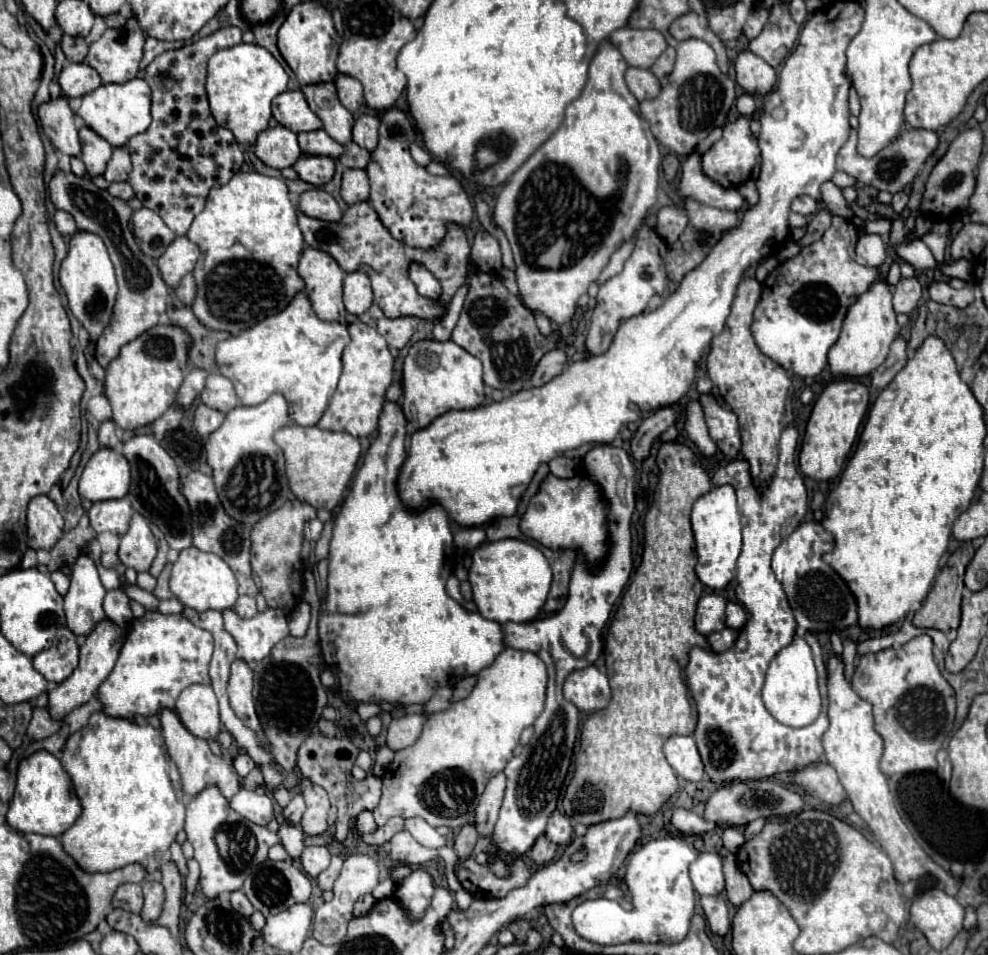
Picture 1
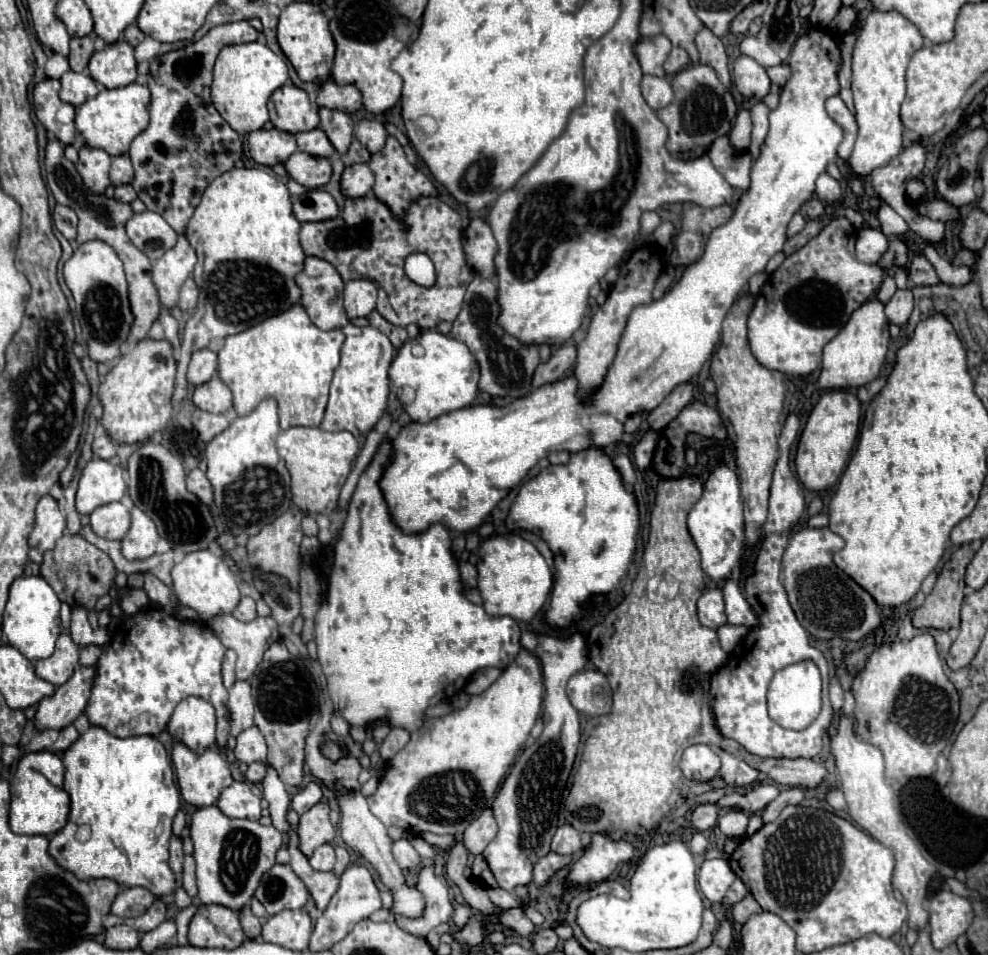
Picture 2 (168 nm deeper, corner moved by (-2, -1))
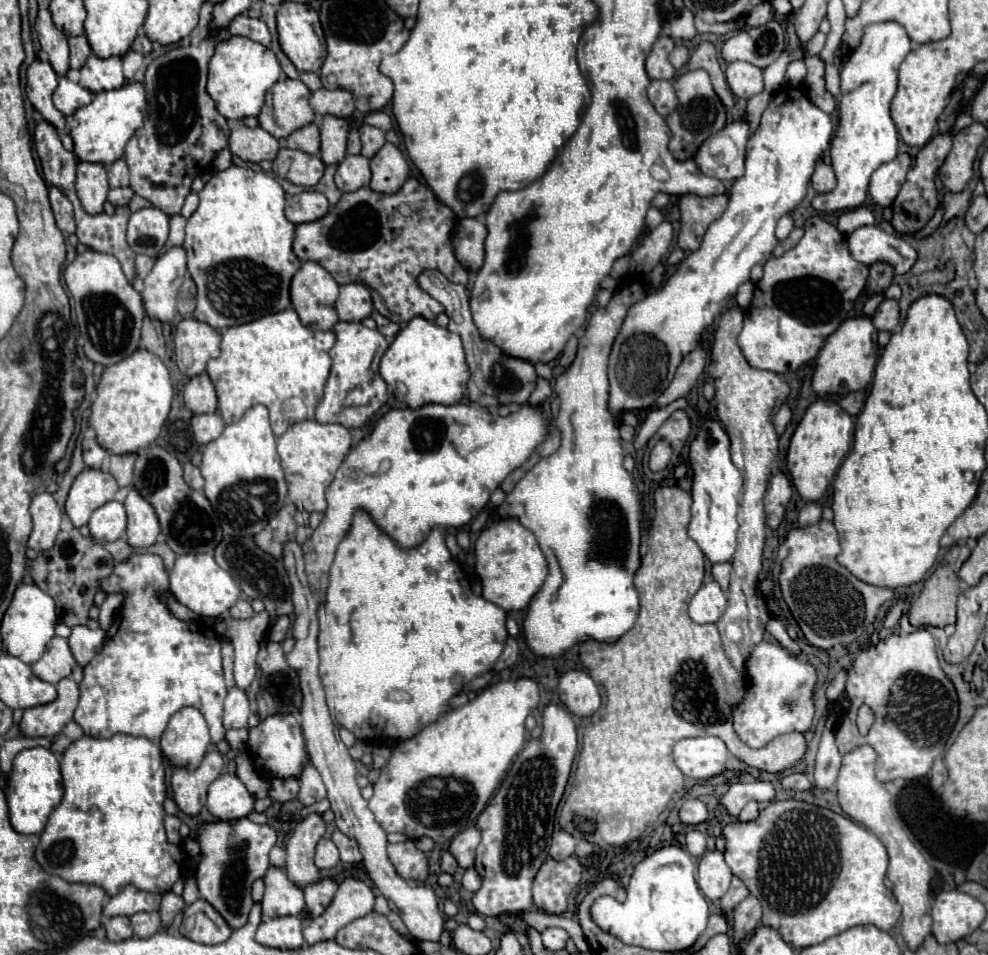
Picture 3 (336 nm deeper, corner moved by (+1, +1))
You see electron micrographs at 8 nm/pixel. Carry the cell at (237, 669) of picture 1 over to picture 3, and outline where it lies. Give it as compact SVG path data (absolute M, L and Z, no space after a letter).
M240 688L228 690L228 696L224 700L224 728L246 728L250 716L250 704L246 698L246 692Z

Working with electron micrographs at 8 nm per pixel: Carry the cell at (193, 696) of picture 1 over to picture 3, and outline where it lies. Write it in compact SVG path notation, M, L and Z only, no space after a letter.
M182 708L162 734L162 754L176 768L196 770L208 750L210 734L204 716L196 708Z

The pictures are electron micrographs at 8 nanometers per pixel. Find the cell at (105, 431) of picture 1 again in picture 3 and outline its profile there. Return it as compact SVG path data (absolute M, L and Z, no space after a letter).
M88 438L82 442L82 452L84 452L84 464L88 468L100 468L100 464L106 456L106 450L94 438Z

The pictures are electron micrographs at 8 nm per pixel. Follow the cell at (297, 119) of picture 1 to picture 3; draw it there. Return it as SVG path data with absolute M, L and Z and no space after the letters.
M282 78L270 88L262 112L258 114L260 128L274 138L288 138L296 128L304 128L314 122L310 108L310 90L300 80Z

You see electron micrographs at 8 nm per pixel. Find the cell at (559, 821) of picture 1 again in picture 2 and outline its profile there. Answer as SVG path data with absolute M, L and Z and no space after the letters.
M571 824L559 826L555 836L553 836L551 850L555 850L557 854L577 854L577 852L581 852L583 846L581 846L581 840L579 840L579 832Z

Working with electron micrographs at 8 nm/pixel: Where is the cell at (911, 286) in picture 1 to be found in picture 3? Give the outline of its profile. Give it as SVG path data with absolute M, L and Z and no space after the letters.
M882 300L872 316L872 324L876 326L876 330L892 332L898 326L898 322L900 322L898 302L896 300Z

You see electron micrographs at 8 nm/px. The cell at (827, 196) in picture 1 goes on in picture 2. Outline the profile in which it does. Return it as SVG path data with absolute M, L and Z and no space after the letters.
M827 172L825 174L821 174L819 178L817 178L817 190L815 190L815 194L823 200L823 202L839 202L839 198L841 198L841 186L839 186L839 182L835 180L835 178L831 178Z

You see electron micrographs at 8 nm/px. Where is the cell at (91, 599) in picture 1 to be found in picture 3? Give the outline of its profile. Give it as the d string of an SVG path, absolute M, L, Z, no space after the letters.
M88 626L72 628L72 634L70 634L68 642L70 642L72 656L84 668L102 650L104 630L100 630L100 628L98 630L90 630Z

